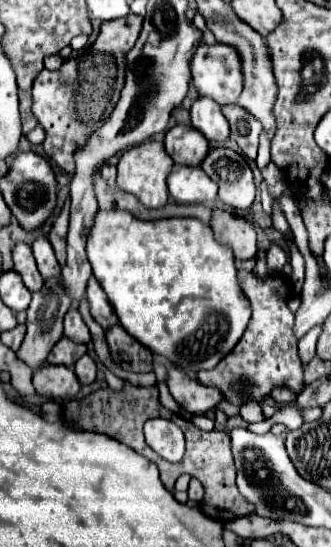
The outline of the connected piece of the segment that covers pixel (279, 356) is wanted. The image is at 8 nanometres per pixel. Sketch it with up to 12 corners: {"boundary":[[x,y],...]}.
{"boundary":[[241,269],[251,321],[199,381],[233,405],[303,391],[291,279]]}

